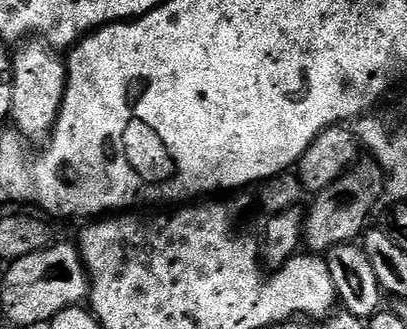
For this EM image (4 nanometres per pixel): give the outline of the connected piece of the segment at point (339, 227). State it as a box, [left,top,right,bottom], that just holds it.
[303,162,385,254]

